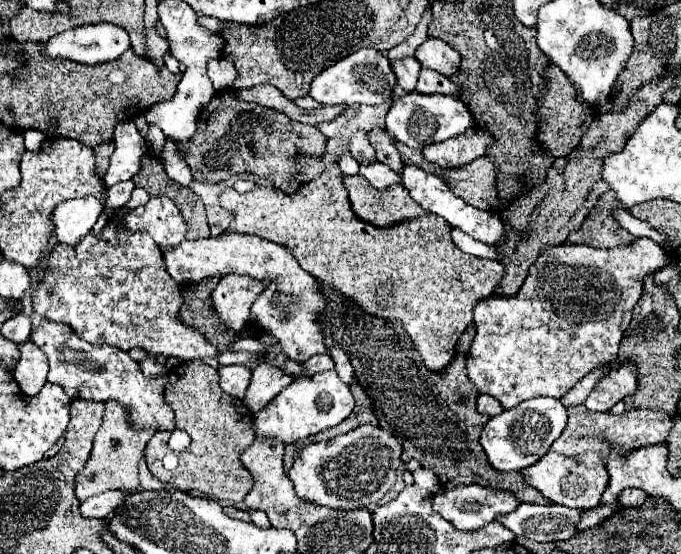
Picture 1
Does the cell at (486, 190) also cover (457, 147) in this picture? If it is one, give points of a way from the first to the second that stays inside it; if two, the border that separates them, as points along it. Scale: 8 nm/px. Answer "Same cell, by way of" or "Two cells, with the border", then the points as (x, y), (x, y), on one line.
Two cells, with the border (421, 149), (424, 158), (428, 162), (438, 164), (438, 166), (445, 169), (459, 168), (470, 164), (470, 162), (478, 158), (486, 157)

